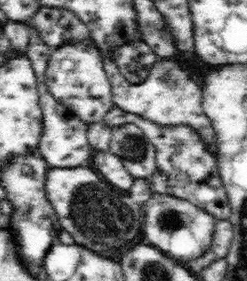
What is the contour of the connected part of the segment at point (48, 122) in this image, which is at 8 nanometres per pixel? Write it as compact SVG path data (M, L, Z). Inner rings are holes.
M30 29L28 51L26 52L28 52L28 58L32 60L32 67L35 71L39 106L43 117L41 137L37 147L51 168L89 167L88 165L92 165L92 161L88 161L88 159L92 157L93 149L98 152L109 149L112 126L106 120L89 124L84 123L67 107L64 107L57 99L54 99L54 96L48 91L45 84L45 71L52 49L40 41L35 29Z

